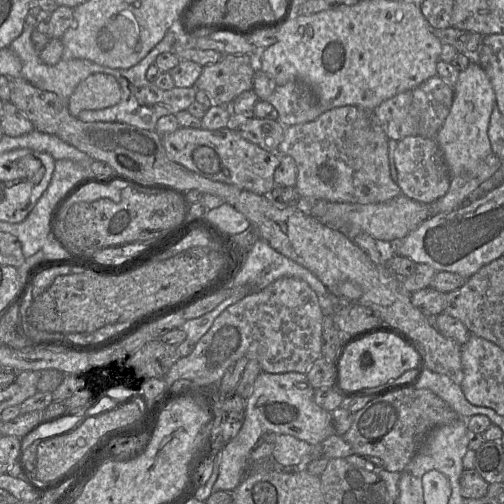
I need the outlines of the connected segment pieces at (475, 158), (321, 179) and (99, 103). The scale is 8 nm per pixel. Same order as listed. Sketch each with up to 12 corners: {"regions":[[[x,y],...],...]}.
{"regions":[[[480,64],[460,71],[435,137],[451,177],[492,153],[496,94]],[[340,106],[285,127],[304,199],[402,194],[373,110]],[[93,73],[71,94],[71,115],[116,105],[121,89],[109,74]]]}

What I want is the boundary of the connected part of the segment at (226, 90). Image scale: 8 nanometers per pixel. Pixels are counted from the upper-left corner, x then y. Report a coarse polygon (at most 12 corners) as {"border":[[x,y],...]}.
{"border":[[223,55],[193,87],[214,105],[253,89],[252,55]]}

